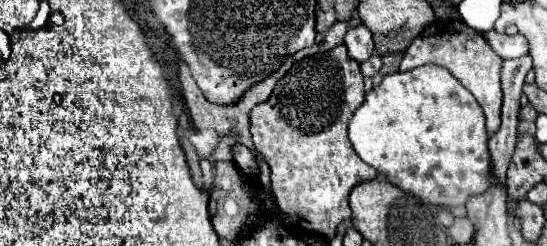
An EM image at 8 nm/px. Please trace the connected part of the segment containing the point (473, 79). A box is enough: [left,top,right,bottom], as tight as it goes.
[400,20,502,134]

